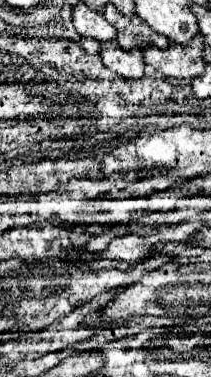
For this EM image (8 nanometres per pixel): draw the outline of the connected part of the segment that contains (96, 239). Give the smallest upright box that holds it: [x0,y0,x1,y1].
[86,228,116,253]

